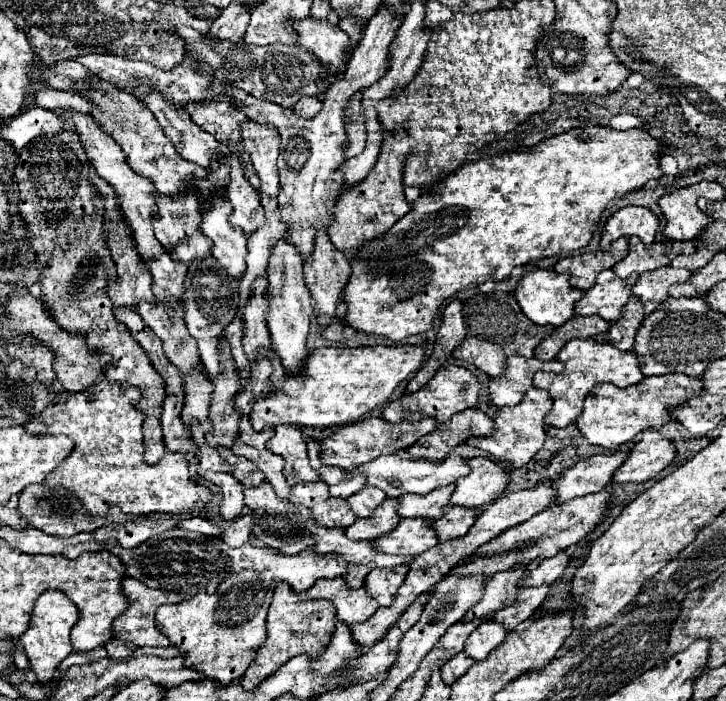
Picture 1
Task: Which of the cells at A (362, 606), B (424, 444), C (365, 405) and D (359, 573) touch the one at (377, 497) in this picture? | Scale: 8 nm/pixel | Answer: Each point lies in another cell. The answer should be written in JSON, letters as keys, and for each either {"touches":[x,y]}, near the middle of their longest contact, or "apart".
{"A":"apart","B":"apart","C":"apart","D":"apart"}

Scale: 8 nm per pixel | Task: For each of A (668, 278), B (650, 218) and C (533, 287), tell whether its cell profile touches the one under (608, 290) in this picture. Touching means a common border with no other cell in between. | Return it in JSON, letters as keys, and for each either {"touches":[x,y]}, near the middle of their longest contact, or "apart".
{"A":{"touches":[634,285]},"B":"apart","C":{"touches":[576,302]}}

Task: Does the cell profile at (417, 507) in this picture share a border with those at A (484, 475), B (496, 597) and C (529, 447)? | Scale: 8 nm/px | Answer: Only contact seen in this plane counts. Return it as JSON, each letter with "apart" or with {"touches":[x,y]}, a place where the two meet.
{"A":{"touches":[450,495]},"B":"apart","C":"apart"}

